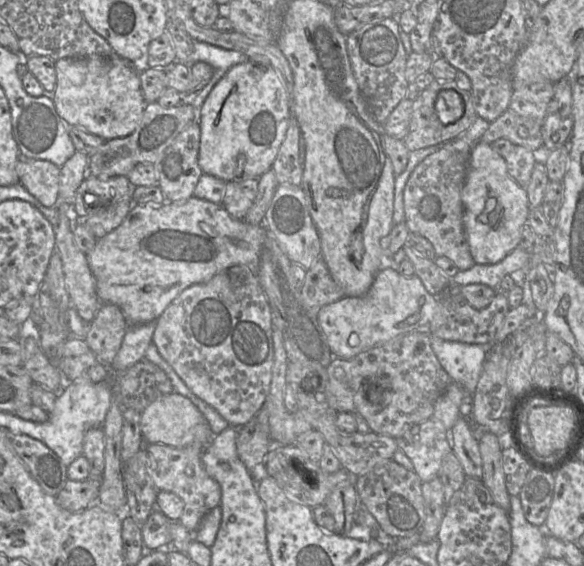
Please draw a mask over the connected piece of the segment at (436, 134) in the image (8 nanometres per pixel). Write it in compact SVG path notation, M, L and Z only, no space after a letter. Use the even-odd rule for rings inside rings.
M434 79L433 82L415 99L413 100L412 114L410 118L409 133L402 139L409 151L433 146L437 144L445 144L464 134L475 122L477 113L474 109L471 93L461 88L455 80ZM452 89L455 90L462 98L464 110L462 116L454 123L443 124L439 120L435 102L440 91Z

